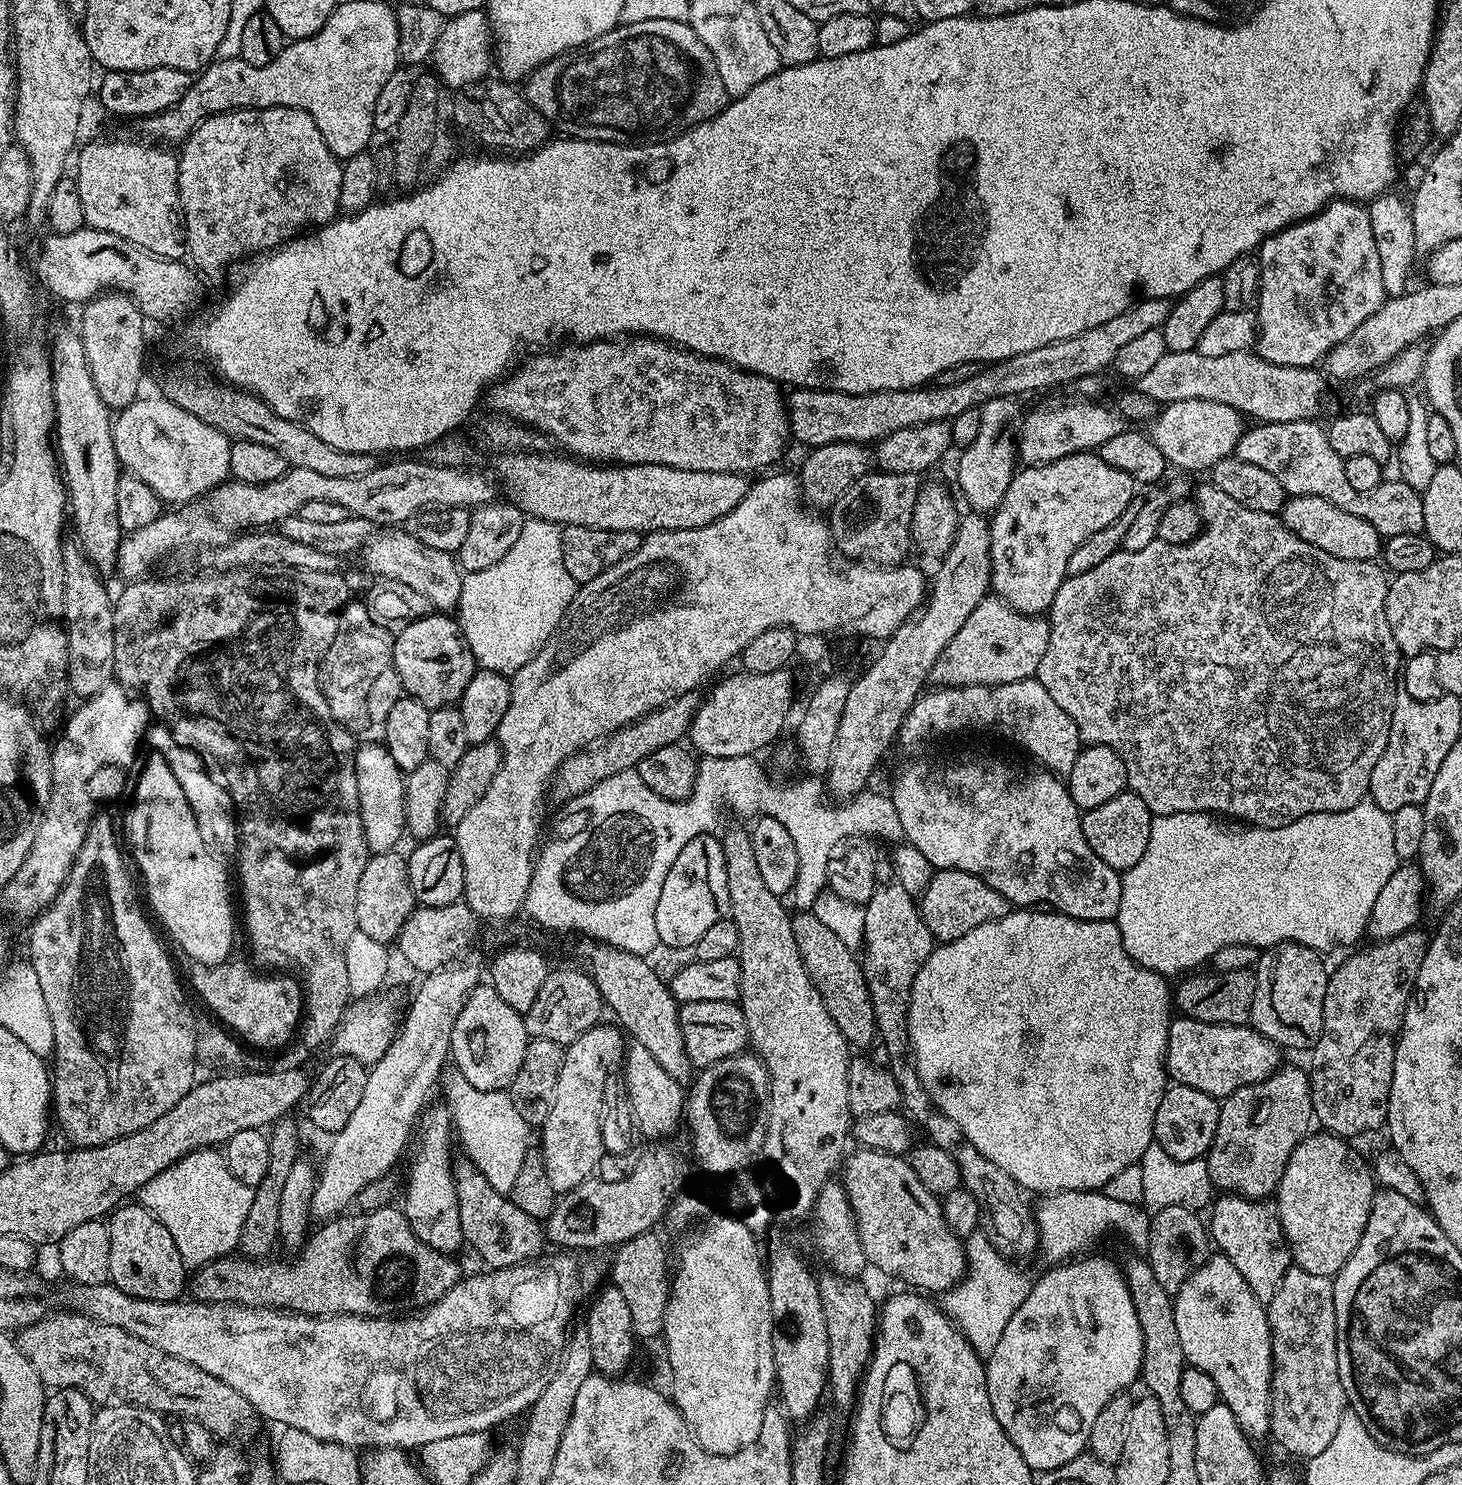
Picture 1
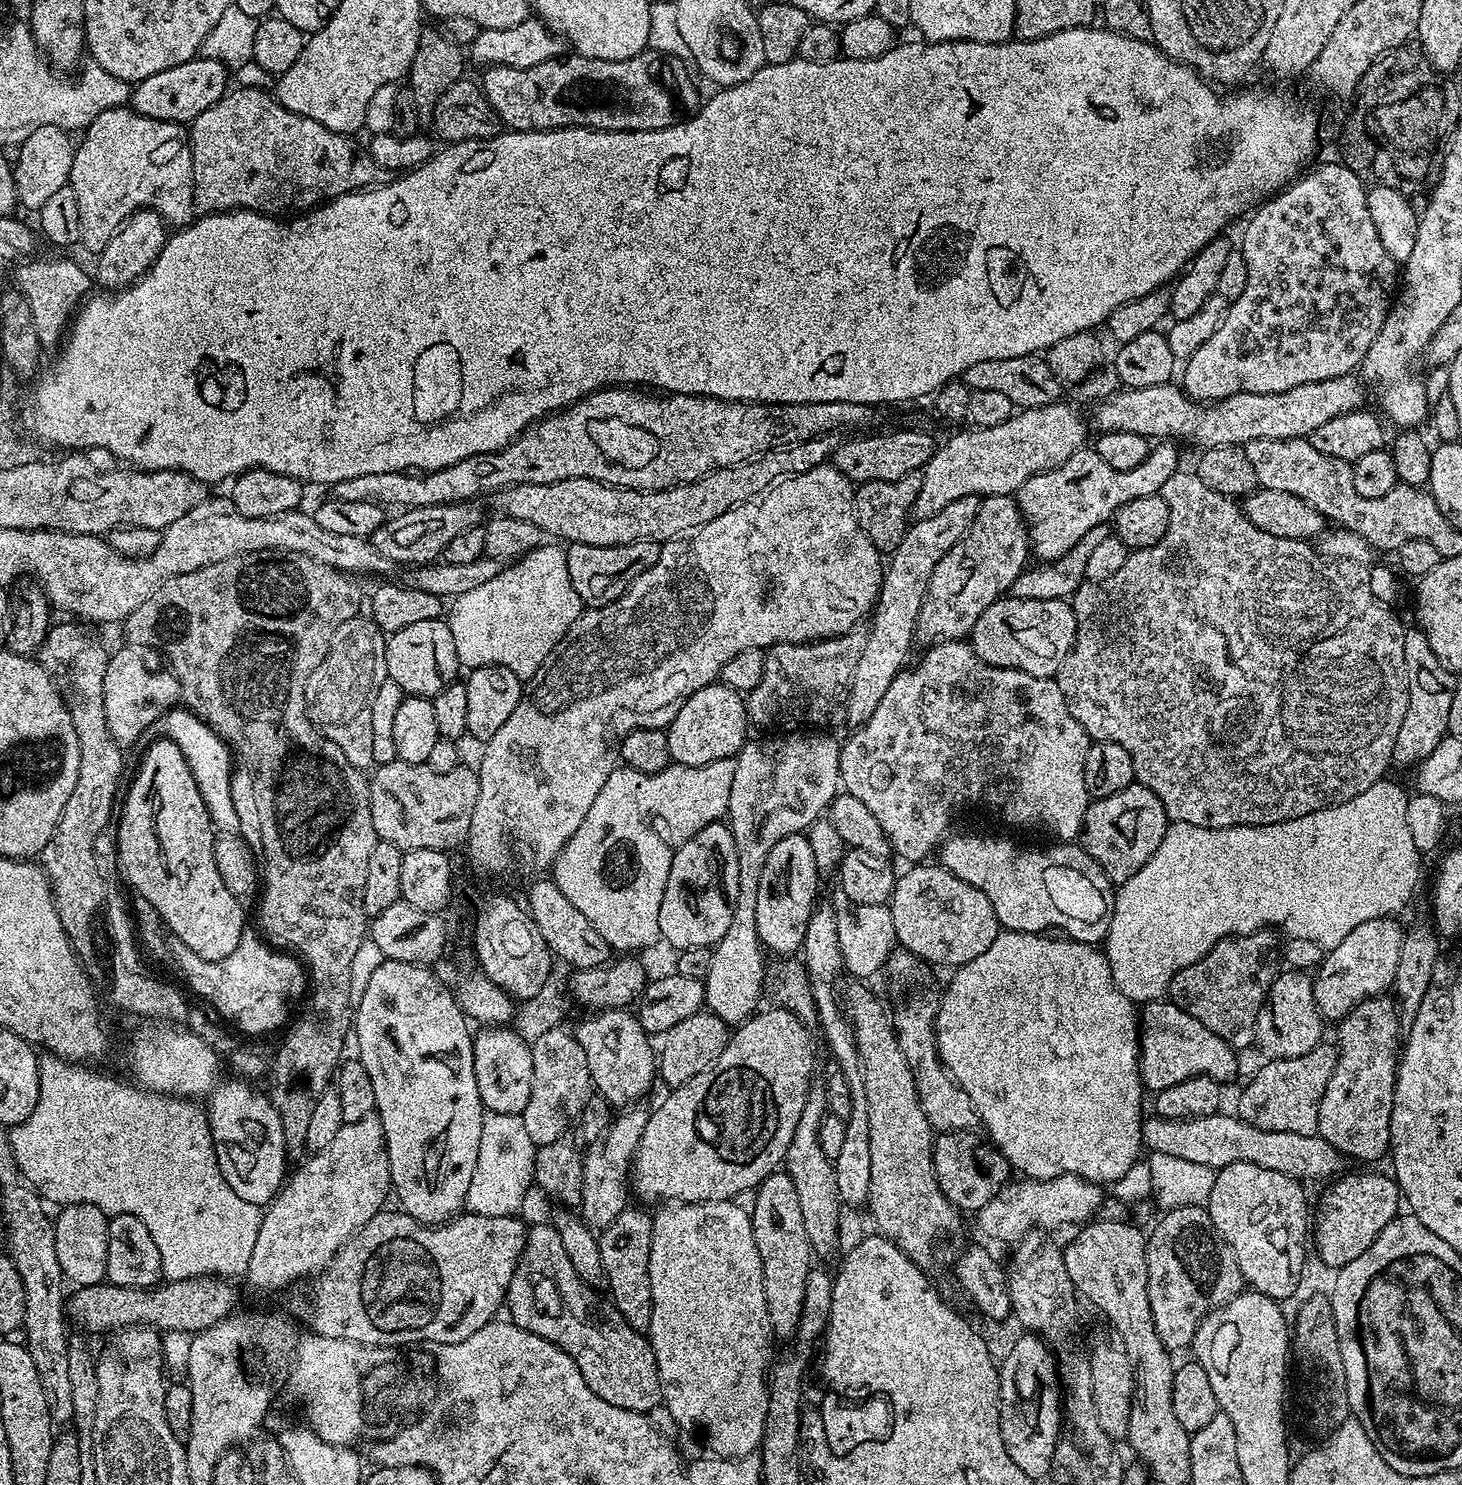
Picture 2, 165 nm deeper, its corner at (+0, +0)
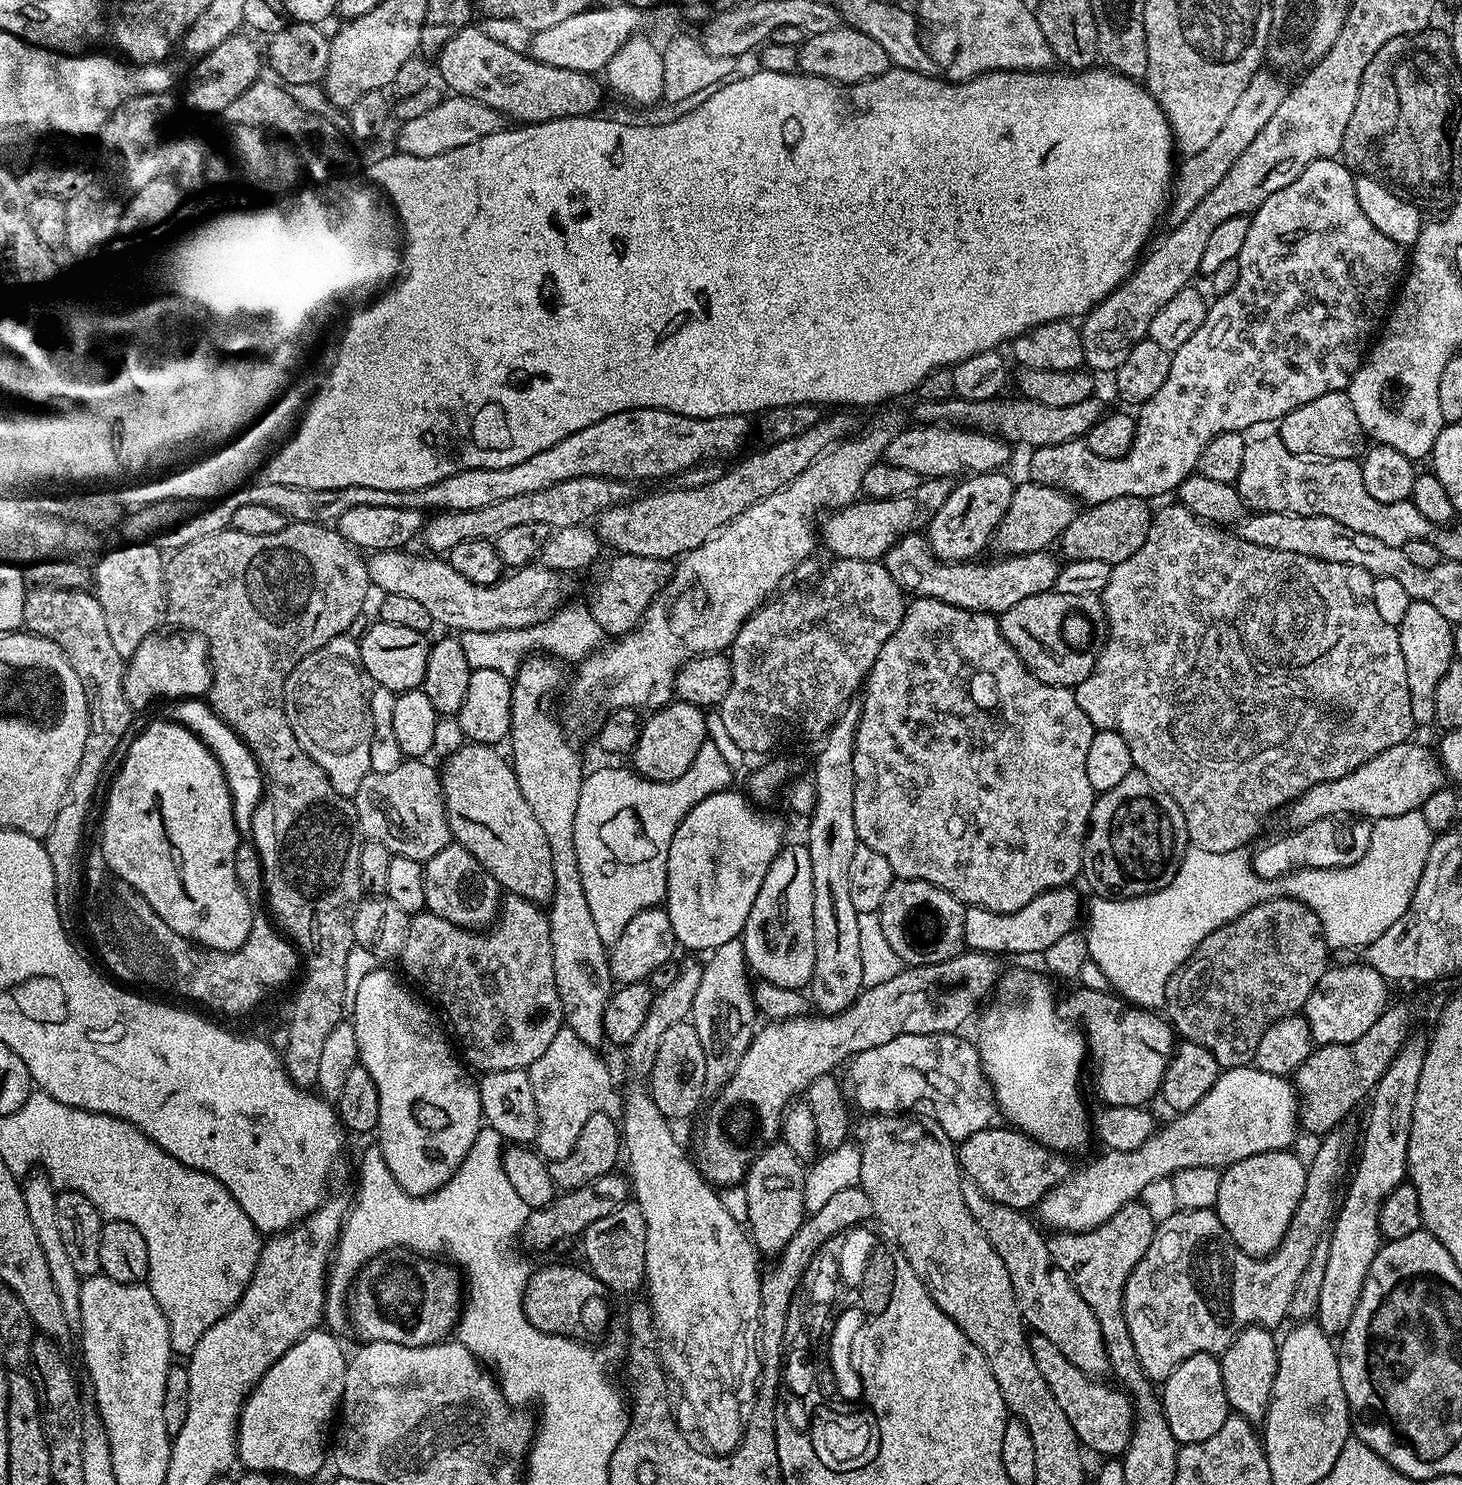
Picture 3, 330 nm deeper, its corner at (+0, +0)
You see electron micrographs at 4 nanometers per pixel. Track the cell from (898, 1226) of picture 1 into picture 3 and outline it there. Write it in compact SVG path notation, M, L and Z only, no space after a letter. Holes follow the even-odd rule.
M1031 1333L1028 1338L1031 1357L1034 1364L1041 1371L1042 1378L1050 1386L1058 1406L1070 1419L1075 1433L1079 1435L1083 1447L1088 1447L1106 1458L1123 1455L1128 1449L1129 1439L1132 1437L1132 1428L1135 1424L1135 1407L1131 1397L1119 1387L1112 1387L1107 1381L1095 1378L1078 1370L1076 1366L1059 1350L1056 1343L1045 1335Z

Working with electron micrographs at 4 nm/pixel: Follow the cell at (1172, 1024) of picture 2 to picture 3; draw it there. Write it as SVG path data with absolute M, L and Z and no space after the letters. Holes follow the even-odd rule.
M1077 987L1077 992L1069 994L1058 1004L1058 1012L1063 1019L1069 1022L1081 1020L1082 1031L1086 1037L1086 1052L1090 1057L1090 1064L1096 1067L1096 1084L1100 1087L1100 1096L1108 1106L1134 1106L1135 1108L1147 1105L1147 1100L1157 1099L1160 1084L1164 1080L1164 1071L1172 1059L1174 1049L1178 1044L1178 1036L1171 1023L1163 1015L1155 1011L1138 1008L1121 998L1115 991L1088 989Z

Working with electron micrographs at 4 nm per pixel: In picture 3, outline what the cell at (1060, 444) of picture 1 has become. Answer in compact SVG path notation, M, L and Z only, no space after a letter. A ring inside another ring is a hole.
M944 478L925 479L915 492L906 496L891 496L888 500L871 498L857 499L856 503L848 504L827 513L824 525L819 525L818 536L833 552L832 556L839 559L880 560L909 532L923 529L931 520L932 515L946 502L950 484Z

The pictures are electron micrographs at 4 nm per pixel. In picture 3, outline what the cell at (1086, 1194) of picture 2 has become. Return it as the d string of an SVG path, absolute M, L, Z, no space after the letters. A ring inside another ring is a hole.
M1249 1066L1246 1068L1225 1068L1220 1077L1206 1090L1206 1098L1198 1102L1190 1110L1171 1117L1168 1125L1161 1127L1138 1150L1122 1150L1121 1152L1105 1151L1089 1168L1081 1172L1073 1171L1057 1188L1052 1188L1038 1205L1038 1213L1052 1230L1065 1232L1088 1232L1092 1228L1102 1226L1122 1206L1139 1201L1142 1190L1150 1186L1150 1182L1171 1177L1173 1172L1186 1170L1190 1166L1210 1166L1223 1169L1235 1160L1250 1158L1254 1154L1263 1152L1278 1152L1293 1147L1292 1139L1298 1132L1298 1093L1293 1081L1286 1076L1266 1074L1260 1068Z

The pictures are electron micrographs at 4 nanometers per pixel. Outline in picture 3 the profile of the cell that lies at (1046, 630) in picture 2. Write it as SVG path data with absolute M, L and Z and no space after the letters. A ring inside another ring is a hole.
M1055 590L1051 592L1043 592L1042 594L1034 594L1034 598L1025 598L1023 602L1010 606L1010 610L999 613L1000 633L1006 638L1006 642L1010 642L1010 646L1014 646L1014 650L1018 654L1018 658L1022 658L1022 662L1039 678L1043 684L1055 684L1062 688L1072 688L1080 684L1085 678L1092 673L1096 665L1096 657L1098 655L1098 640L1096 644L1096 632L1100 638L1108 635L1108 619L1105 618L1102 611L1102 600L1099 595L1083 596L1082 594L1058 593Z

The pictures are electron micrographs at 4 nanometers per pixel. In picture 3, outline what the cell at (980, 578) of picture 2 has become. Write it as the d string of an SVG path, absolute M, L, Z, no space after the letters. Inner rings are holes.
M1017 483L1013 487L1010 506L1002 522L996 527L994 544L1001 548L1001 553L1021 556L1051 549L1059 541L1066 526L1070 526L1070 522L1076 517L1077 501L1067 492L1061 492L1059 488L1051 488L1045 484L1027 483Z

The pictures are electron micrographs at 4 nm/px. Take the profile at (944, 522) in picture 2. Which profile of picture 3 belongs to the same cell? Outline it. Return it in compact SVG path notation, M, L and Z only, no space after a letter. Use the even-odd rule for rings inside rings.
M1004 470L977 472L961 479L961 484L949 491L946 502L942 502L926 525L928 546L937 560L968 562L979 557L976 555L990 544L1012 501L1014 480L1006 473Z

